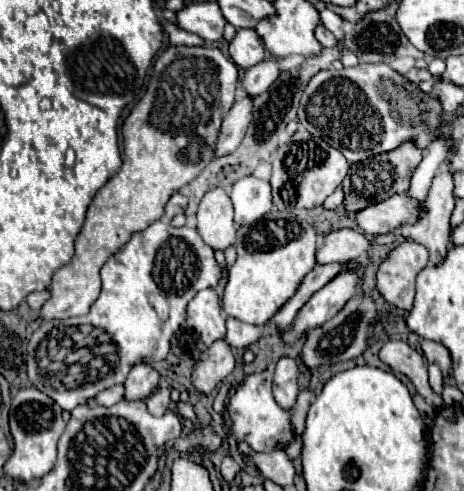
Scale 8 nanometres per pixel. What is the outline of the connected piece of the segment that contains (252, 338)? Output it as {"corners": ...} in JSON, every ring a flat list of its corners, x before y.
{"corners":[[227,318,227,344,233,348,247,348,255,342,259,342,259,338,263,336,259,326,235,320,235,318]]}

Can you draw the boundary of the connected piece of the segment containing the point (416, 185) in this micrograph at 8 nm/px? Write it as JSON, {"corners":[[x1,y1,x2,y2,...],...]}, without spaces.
{"corners":[[437,138,431,144,431,148,427,150,427,154,423,156,421,164,417,166,417,170,413,172,409,196,413,196,417,200,423,200,427,196,429,186,431,186,431,180,439,172,439,168,445,162,445,158,447,158,447,146,445,146,445,142,441,138]]}

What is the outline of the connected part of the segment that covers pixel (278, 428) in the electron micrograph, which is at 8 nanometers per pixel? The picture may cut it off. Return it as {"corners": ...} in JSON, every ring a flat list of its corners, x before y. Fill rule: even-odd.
{"corners":[[265,370,261,374,249,374,245,382,233,390,227,408,233,420,231,432,237,436,239,442,247,442,249,446,253,446,255,452,271,452,277,448,285,448,295,438,289,424,291,414,275,402,271,384,273,384,273,370]]}

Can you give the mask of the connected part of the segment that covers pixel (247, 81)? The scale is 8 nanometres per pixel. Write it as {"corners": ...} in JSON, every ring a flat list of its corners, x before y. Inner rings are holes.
{"corners":[[275,58,265,60,249,70,245,70,243,78,241,78,241,88,247,96,259,96,263,92,267,92,267,88,279,78,279,66,275,62]]}

